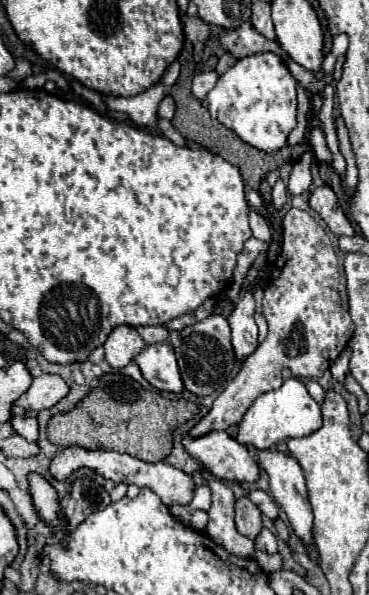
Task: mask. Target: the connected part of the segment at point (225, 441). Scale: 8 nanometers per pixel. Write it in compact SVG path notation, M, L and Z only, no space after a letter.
M211 431L203 437L185 435L183 449L213 477L221 481L247 481L253 483L259 477L257 461L249 455L247 447L237 443L225 431Z

